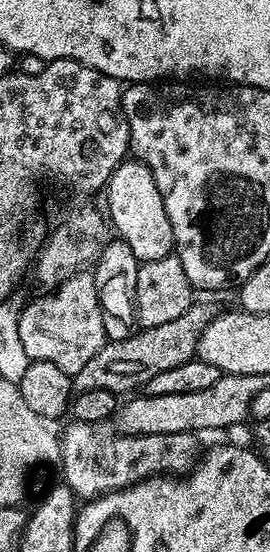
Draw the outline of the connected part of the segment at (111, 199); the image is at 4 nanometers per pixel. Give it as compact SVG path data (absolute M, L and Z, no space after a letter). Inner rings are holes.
M132 157L126 158L111 173L109 182L103 188L104 195L105 203L109 206L108 222L119 238L131 245L131 253L135 253L138 263L159 261L174 254L171 217L167 217L167 208L159 194L159 185L155 185L155 177L145 163Z

